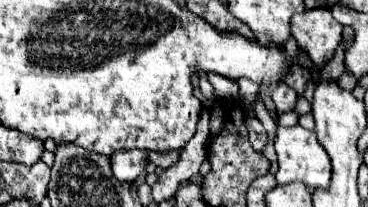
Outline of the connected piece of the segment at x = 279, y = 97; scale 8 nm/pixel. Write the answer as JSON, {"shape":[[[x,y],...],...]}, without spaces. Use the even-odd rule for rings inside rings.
{"shape":[[[280,83],[280,85],[274,89],[272,99],[274,99],[276,111],[278,111],[278,113],[284,113],[284,111],[294,109],[298,95],[296,95],[296,91],[294,91],[294,89],[290,89],[286,83]]]}

